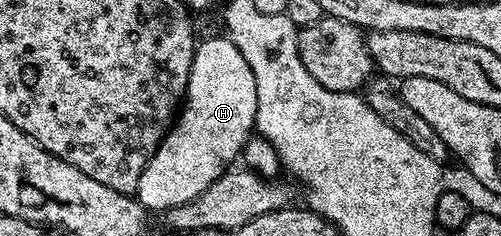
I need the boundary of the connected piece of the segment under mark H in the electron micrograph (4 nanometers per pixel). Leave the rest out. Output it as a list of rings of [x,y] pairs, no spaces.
[[[220,36],[197,43],[182,107],[138,178],[134,195],[149,213],[159,214],[198,198],[198,194],[235,161],[232,159],[243,153],[244,144],[253,135],[256,123],[254,74],[238,46]]]

